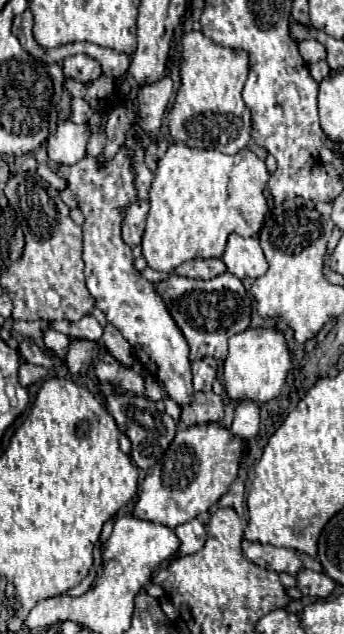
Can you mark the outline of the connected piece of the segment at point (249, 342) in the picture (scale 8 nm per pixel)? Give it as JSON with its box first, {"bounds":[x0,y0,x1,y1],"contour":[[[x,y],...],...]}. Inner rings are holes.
{"bounds":[223,326,291,404],"contour":[[[277,326],[271,328],[247,328],[229,338],[229,354],[223,362],[225,390],[231,400],[255,400],[259,404],[279,396],[285,378],[291,370],[291,352],[285,336]]]}

